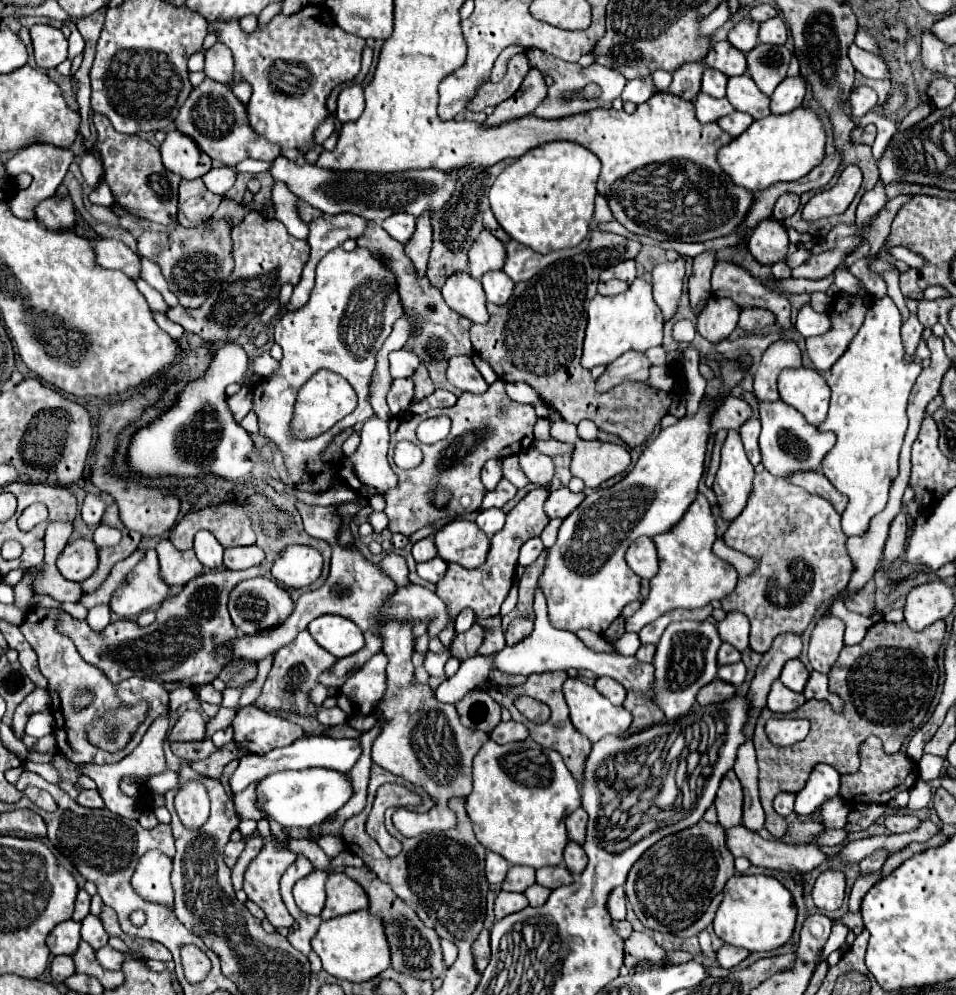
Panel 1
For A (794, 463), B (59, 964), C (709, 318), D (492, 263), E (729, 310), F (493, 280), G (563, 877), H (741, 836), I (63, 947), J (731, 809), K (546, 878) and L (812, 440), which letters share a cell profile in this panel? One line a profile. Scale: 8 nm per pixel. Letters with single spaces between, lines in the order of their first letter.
A L
B
C E
D
F
G K
H
I
J

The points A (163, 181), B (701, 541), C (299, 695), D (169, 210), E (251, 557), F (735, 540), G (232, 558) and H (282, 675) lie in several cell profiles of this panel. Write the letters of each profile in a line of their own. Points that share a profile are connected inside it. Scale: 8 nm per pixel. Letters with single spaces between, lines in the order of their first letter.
A D
B
C H
E G
F

